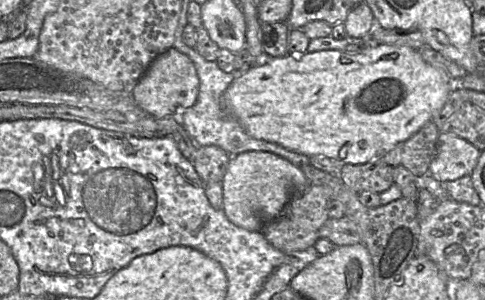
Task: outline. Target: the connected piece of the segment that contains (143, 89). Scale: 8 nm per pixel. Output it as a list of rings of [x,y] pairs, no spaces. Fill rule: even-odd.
[[[171,47],[157,56],[131,92],[136,104],[156,119],[171,117],[192,107],[199,94],[199,78],[195,65],[188,56]]]

